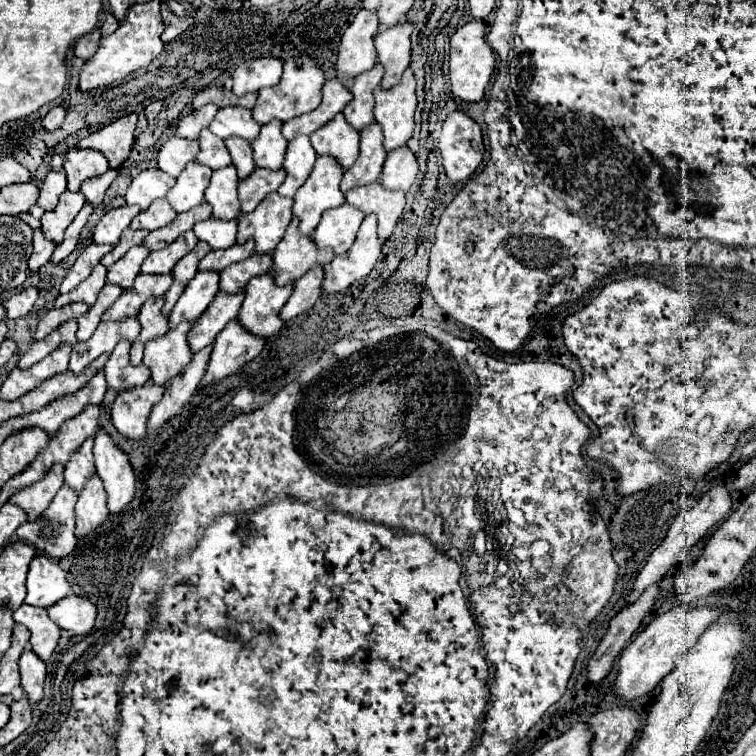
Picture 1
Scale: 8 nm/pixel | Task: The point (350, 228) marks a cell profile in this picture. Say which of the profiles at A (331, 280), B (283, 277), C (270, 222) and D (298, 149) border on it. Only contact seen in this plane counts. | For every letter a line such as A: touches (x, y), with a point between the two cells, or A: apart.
A: touches (354, 239)
B: touches (321, 249)
C: apart
D: apart

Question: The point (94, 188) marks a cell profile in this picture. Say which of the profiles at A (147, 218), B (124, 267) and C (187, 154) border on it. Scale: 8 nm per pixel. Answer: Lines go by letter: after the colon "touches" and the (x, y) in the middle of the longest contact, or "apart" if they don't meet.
A: apart
B: apart
C: apart

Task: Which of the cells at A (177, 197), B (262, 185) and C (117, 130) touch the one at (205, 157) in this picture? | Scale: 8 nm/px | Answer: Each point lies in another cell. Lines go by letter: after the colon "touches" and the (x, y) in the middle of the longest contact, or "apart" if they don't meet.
A: touches (204, 165)
B: apart
C: apart

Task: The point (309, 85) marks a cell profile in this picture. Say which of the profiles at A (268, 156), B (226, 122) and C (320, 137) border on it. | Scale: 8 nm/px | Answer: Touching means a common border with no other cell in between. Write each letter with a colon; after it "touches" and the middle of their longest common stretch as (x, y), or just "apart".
A: touches (272, 120)
B: touches (254, 119)
C: apart

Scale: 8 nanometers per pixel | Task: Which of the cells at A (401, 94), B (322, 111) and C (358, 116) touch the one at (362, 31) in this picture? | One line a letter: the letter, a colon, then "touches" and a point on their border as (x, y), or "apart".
A: apart
B: touches (341, 82)
C: touches (362, 73)

